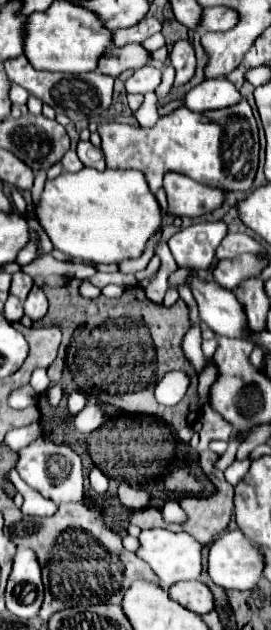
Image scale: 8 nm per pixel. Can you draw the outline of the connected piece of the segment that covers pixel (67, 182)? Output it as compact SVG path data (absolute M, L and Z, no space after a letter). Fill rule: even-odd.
M138 170L62 172L58 178L46 180L40 200L32 202L32 208L56 250L92 264L138 258L148 238L162 228L162 210Z

